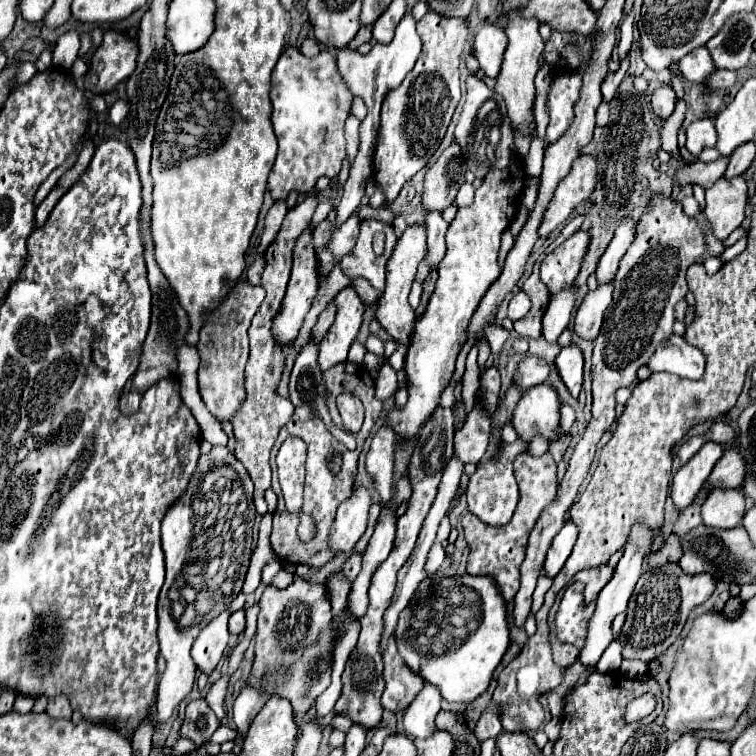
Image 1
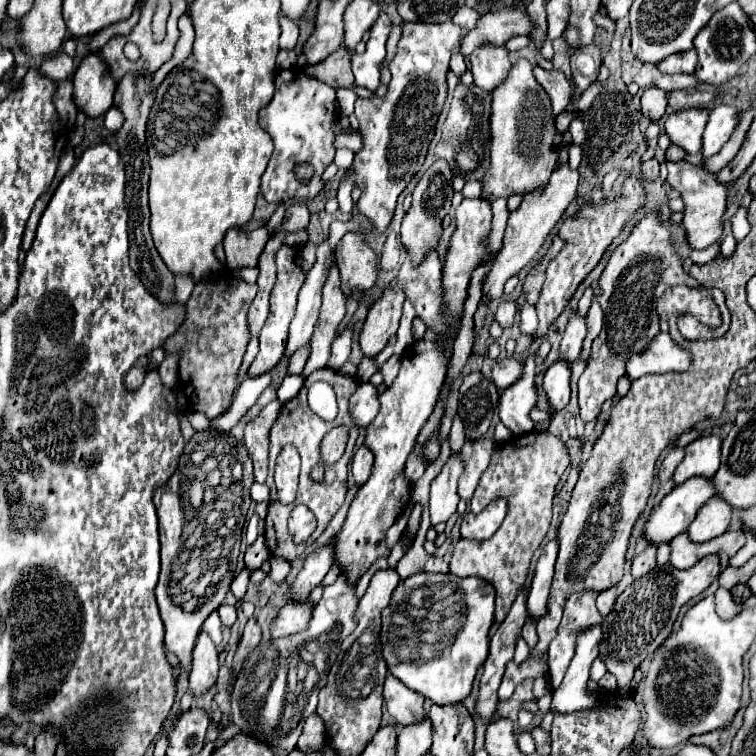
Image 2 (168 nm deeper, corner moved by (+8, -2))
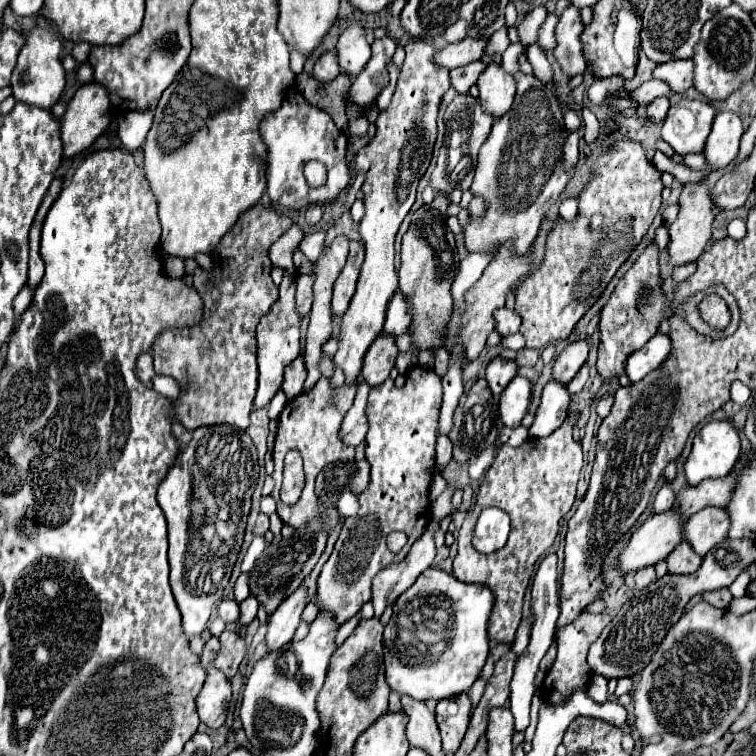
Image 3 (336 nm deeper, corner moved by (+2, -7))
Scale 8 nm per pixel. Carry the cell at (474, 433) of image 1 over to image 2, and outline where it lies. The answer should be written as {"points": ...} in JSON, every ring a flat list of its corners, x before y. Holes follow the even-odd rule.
{"points":[[453,452,445,466,441,468,439,476,431,482,431,524,447,522,449,516,457,510,459,494,457,494,457,480,465,470,465,462,461,458,461,452]]}

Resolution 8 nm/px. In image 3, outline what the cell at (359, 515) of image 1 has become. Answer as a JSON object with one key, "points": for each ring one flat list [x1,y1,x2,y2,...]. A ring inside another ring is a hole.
{"points":[[301,585,269,617,267,635,265,635,267,653,277,653,293,639,293,633,295,633,297,625,301,623,301,613,303,613,305,605,307,605,307,589,305,589,305,585]]}

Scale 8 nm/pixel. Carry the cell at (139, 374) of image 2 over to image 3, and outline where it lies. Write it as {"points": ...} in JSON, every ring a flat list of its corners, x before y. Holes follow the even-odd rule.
{"points":[[141,353,139,355,139,359,137,359,137,367,135,367,135,373,137,373,137,377,147,385,149,381,151,381,151,377,155,375,155,371,153,371,153,357,151,357,151,353]]}

